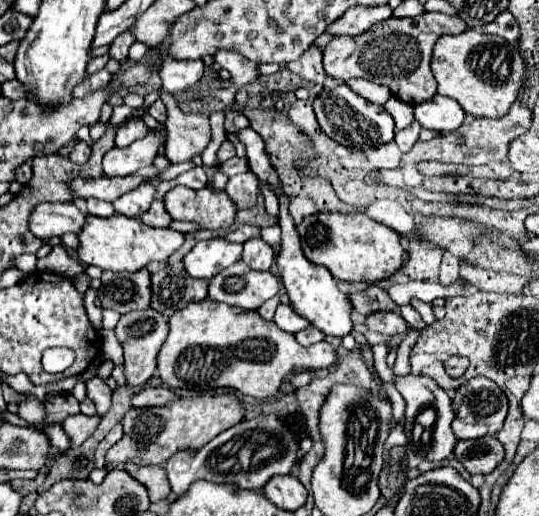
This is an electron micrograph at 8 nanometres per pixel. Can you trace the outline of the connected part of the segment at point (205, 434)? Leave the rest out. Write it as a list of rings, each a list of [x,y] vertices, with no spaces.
[[[233,393],[179,397],[161,407],[131,409],[125,419],[125,435],[107,451],[109,471],[121,463],[133,461],[139,465],[165,465],[165,461],[179,449],[199,449],[221,431],[243,421],[245,409]]]

